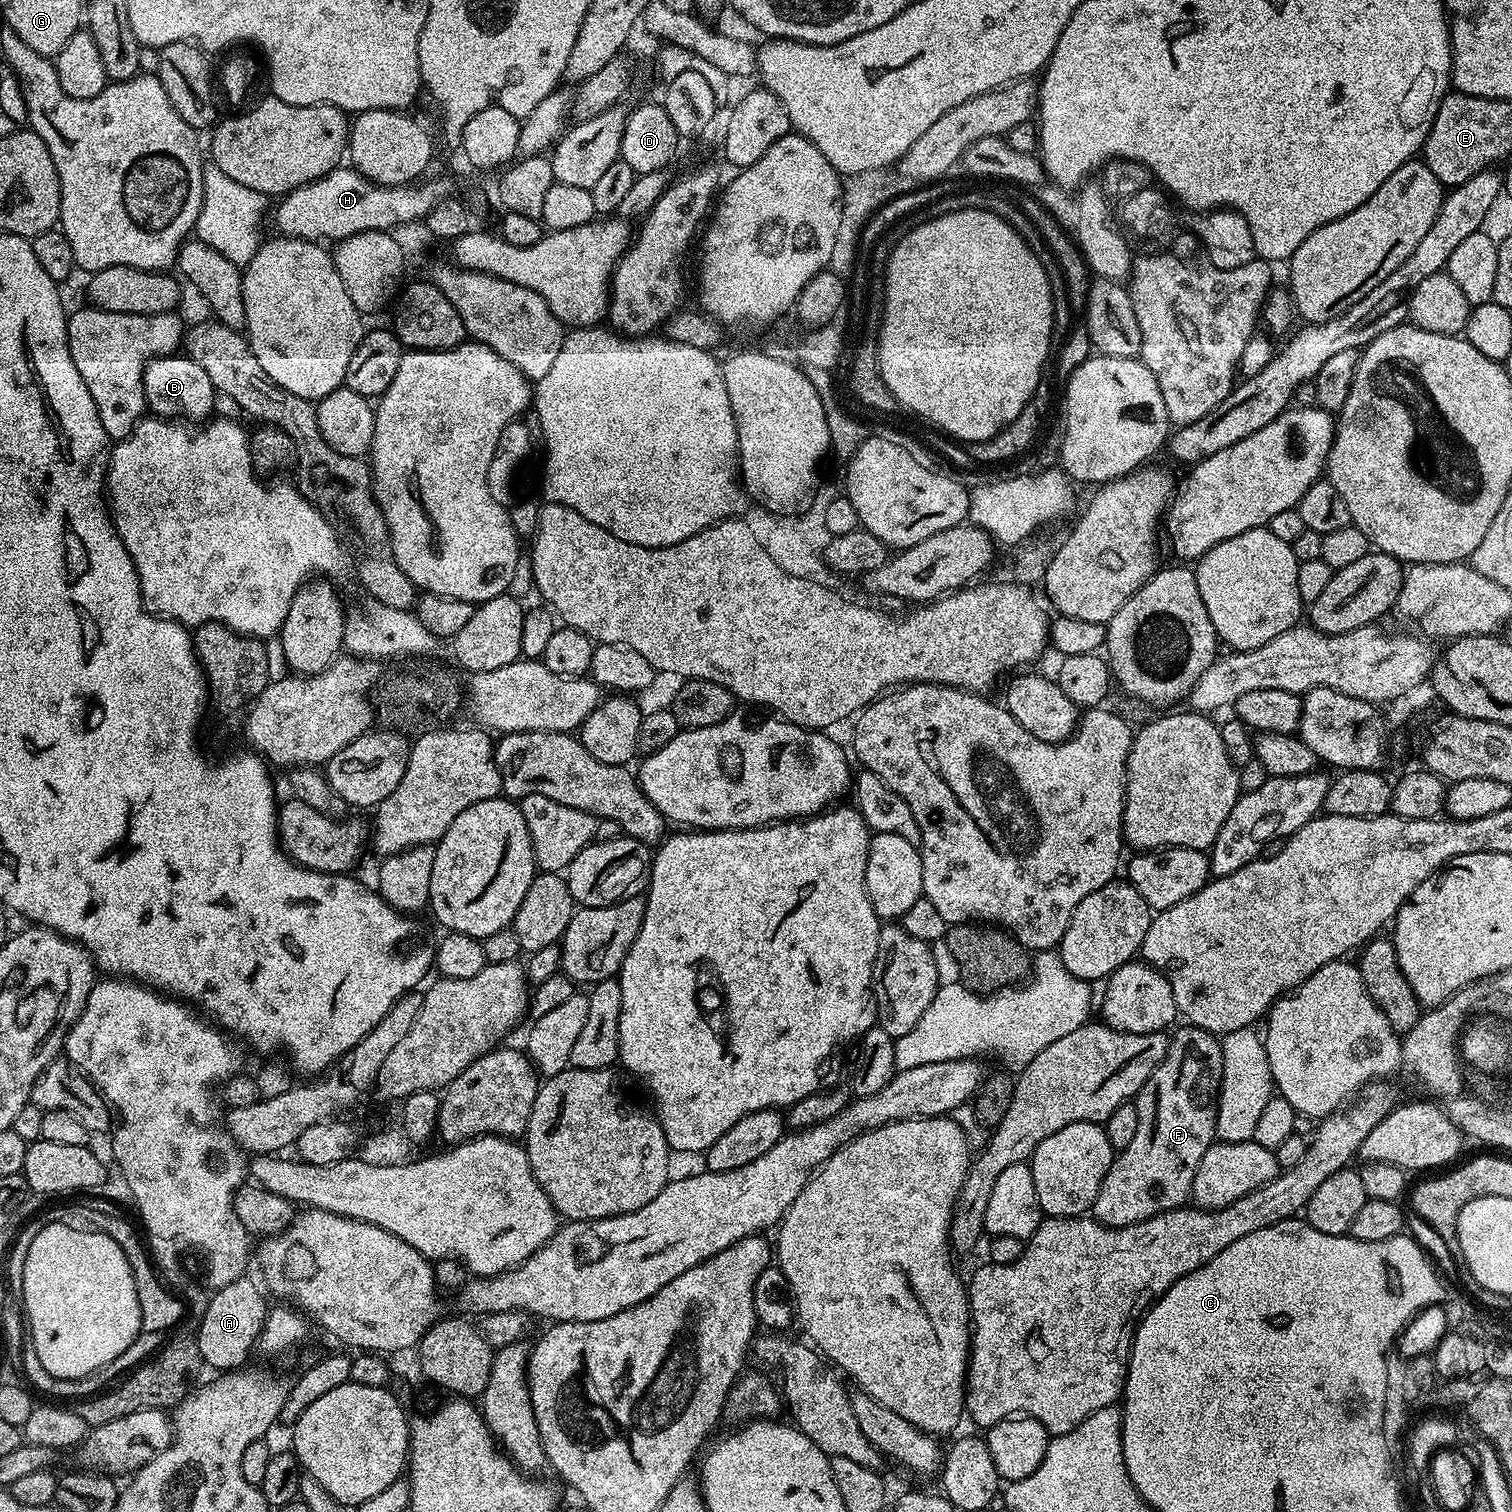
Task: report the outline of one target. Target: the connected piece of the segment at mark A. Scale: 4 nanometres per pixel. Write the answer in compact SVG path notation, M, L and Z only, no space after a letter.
M241 1278L230 1282L230 1286L222 1286L215 1289L211 1293L212 1301L204 1308L204 1317L200 1320L200 1332L197 1331L195 1333L195 1338L198 1342L201 1361L207 1367L209 1364L212 1368L220 1368L216 1370L239 1369L247 1361L244 1359L251 1354L252 1348L254 1352L254 1349L257 1347L260 1339L260 1331L264 1328L264 1319L268 1316L269 1305L267 1303L264 1304L265 1293L262 1291L261 1285L259 1283L256 1285L254 1281L248 1279Z

